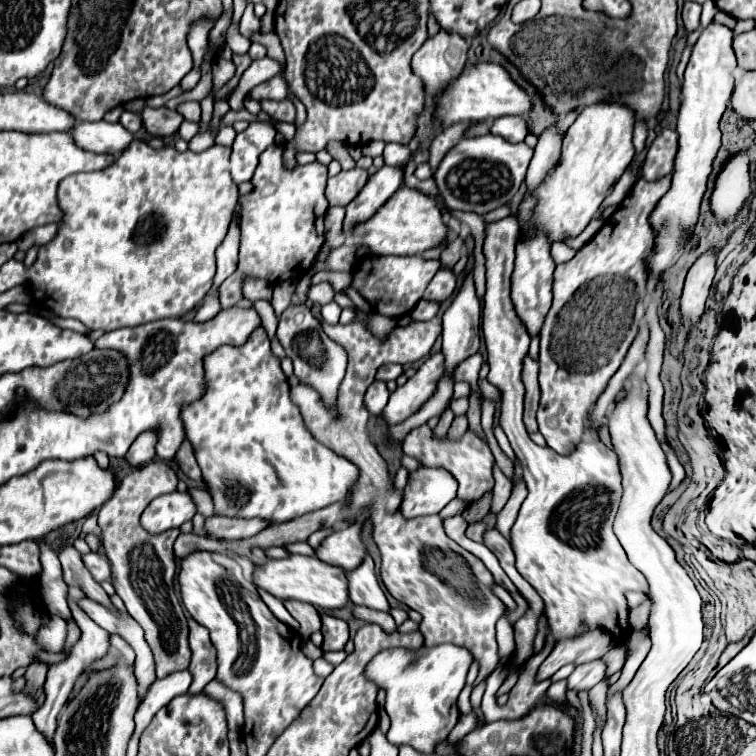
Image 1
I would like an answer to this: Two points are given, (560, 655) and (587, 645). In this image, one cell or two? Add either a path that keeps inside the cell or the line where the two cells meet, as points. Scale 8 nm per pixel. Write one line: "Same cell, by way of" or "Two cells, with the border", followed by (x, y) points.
Same cell, by way of (573, 647)

